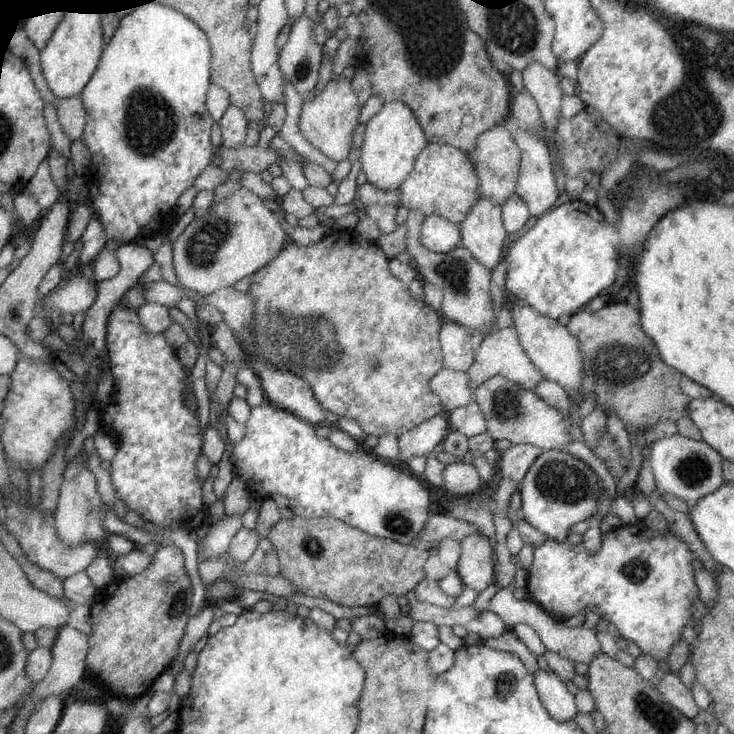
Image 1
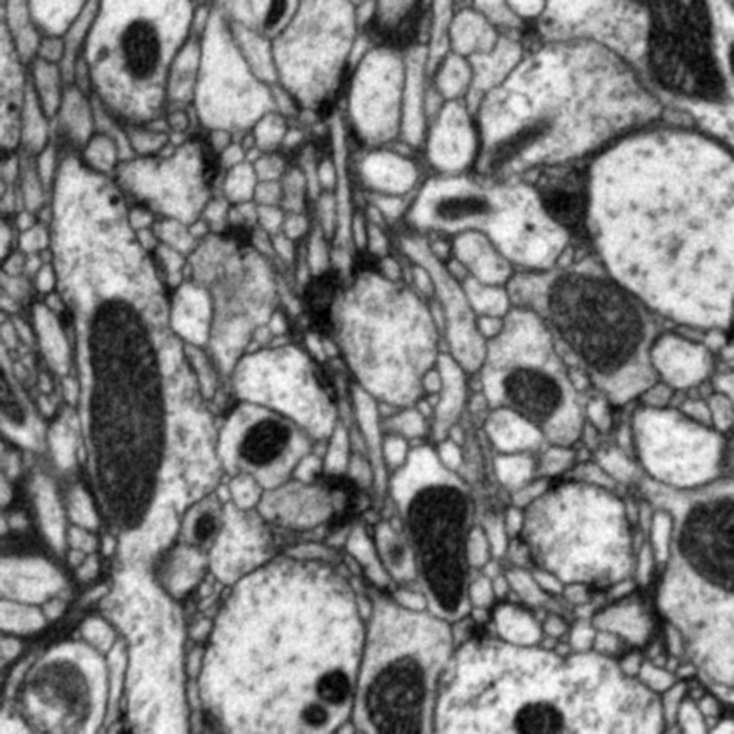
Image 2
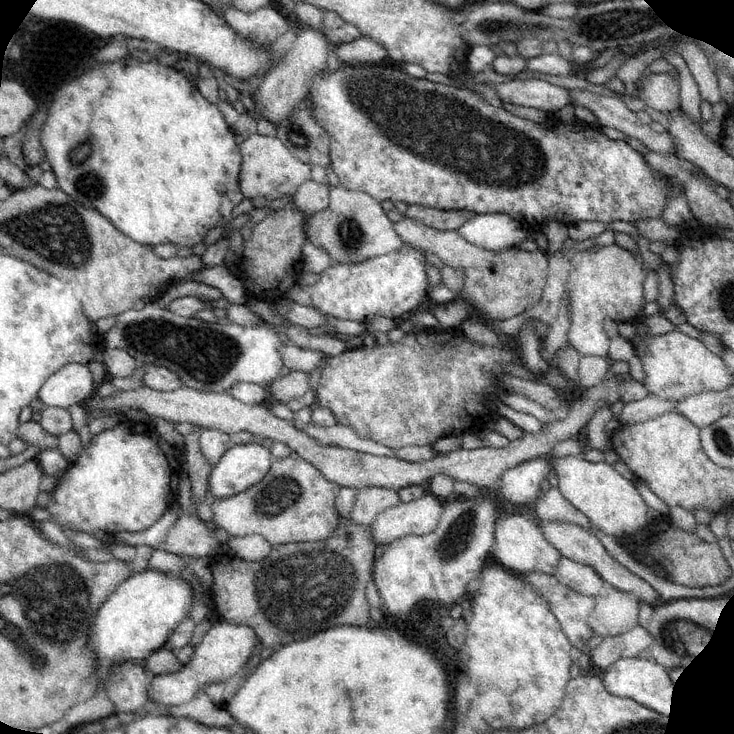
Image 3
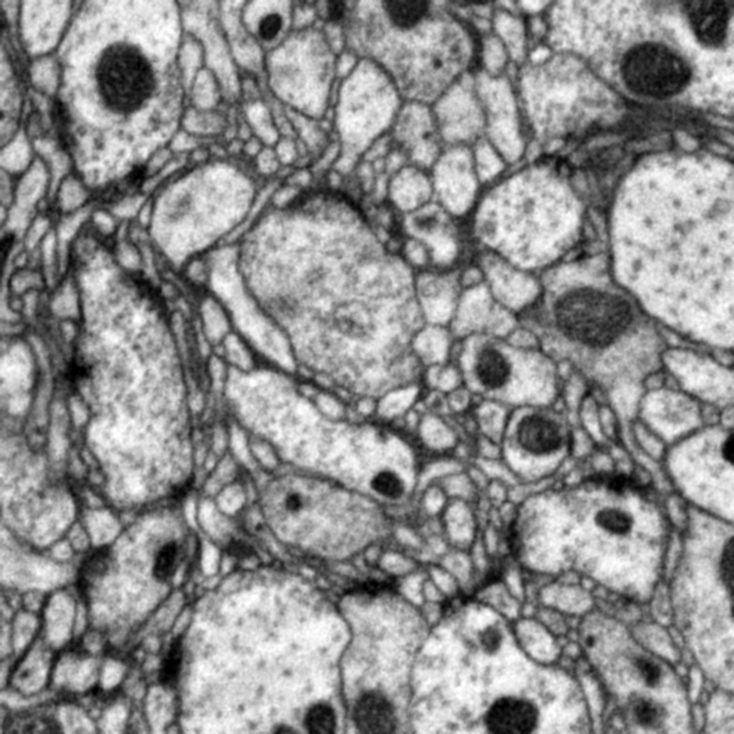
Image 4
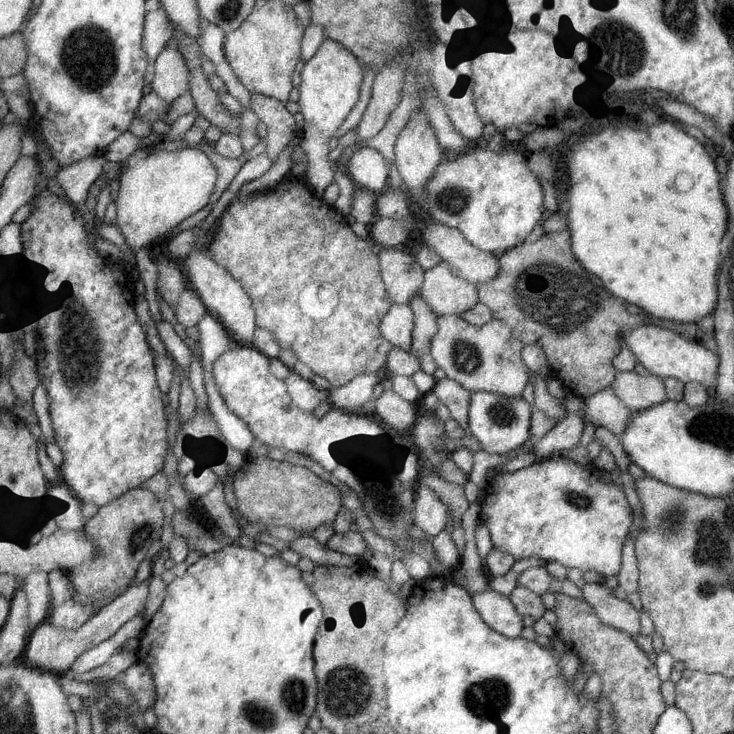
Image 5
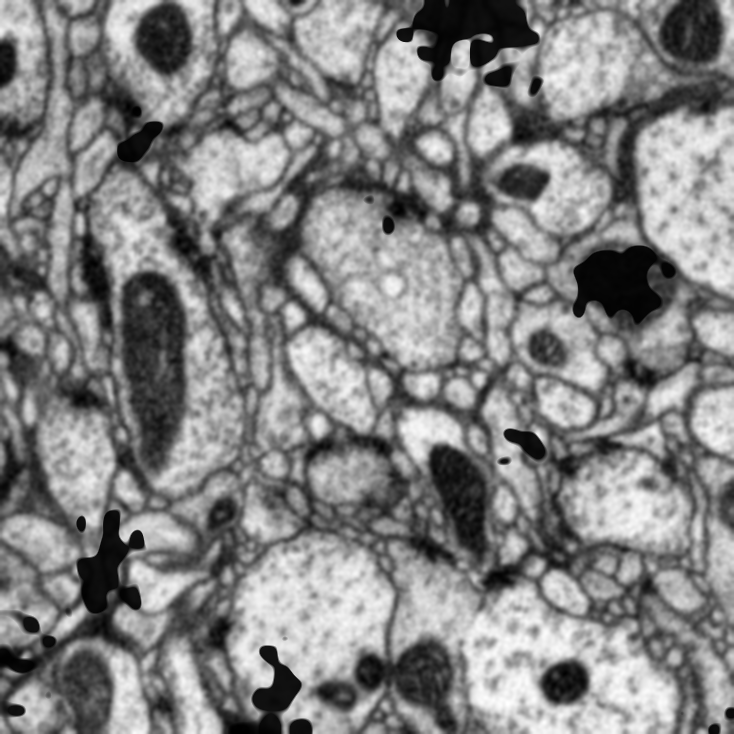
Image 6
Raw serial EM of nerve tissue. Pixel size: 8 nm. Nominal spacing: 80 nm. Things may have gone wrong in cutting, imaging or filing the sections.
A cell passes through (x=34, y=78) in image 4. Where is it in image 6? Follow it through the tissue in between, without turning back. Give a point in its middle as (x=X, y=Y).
(x=86, y=35)

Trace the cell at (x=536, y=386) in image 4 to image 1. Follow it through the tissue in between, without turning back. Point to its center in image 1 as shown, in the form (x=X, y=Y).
(x=515, y=414)

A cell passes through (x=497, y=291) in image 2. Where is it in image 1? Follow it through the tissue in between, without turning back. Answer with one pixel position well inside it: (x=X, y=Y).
(x=499, y=355)

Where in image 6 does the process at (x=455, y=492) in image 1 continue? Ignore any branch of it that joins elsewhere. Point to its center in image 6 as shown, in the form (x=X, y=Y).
(x=458, y=392)

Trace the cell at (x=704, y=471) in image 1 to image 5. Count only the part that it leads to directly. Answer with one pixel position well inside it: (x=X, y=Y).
(x=635, y=392)

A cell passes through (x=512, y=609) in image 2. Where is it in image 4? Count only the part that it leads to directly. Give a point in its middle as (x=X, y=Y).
(x=538, y=642)

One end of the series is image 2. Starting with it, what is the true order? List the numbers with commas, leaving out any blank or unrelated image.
2, 3, 6, 5, 4, 1

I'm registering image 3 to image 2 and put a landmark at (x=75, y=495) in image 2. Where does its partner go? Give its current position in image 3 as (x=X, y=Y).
(x=387, y=49)

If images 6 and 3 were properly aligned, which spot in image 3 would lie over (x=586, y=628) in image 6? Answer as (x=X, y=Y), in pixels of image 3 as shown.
(x=21, y=392)

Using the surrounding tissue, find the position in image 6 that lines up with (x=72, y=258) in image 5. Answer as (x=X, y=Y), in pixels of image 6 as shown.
(x=143, y=243)

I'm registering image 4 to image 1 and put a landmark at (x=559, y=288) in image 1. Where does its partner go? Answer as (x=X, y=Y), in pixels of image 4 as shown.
(x=533, y=241)

